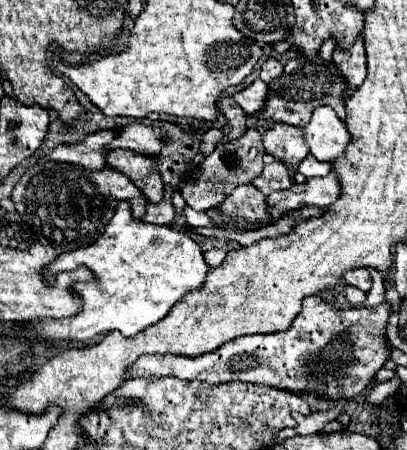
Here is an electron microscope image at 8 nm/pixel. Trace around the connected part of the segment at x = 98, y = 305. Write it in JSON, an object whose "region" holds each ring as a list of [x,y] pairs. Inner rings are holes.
{"region":[[[128,201],[116,205],[114,217],[96,243],[60,253],[48,267],[42,267],[42,277],[46,283],[54,283],[58,273],[76,271],[78,267],[86,267],[94,275],[90,283],[72,285],[72,291],[84,301],[82,311],[68,319],[32,319],[22,325],[22,329],[16,329],[16,333],[36,341],[88,341],[110,331],[134,337],[164,319],[180,297],[206,281],[210,271],[200,245],[192,241],[188,233],[134,219]]]}

